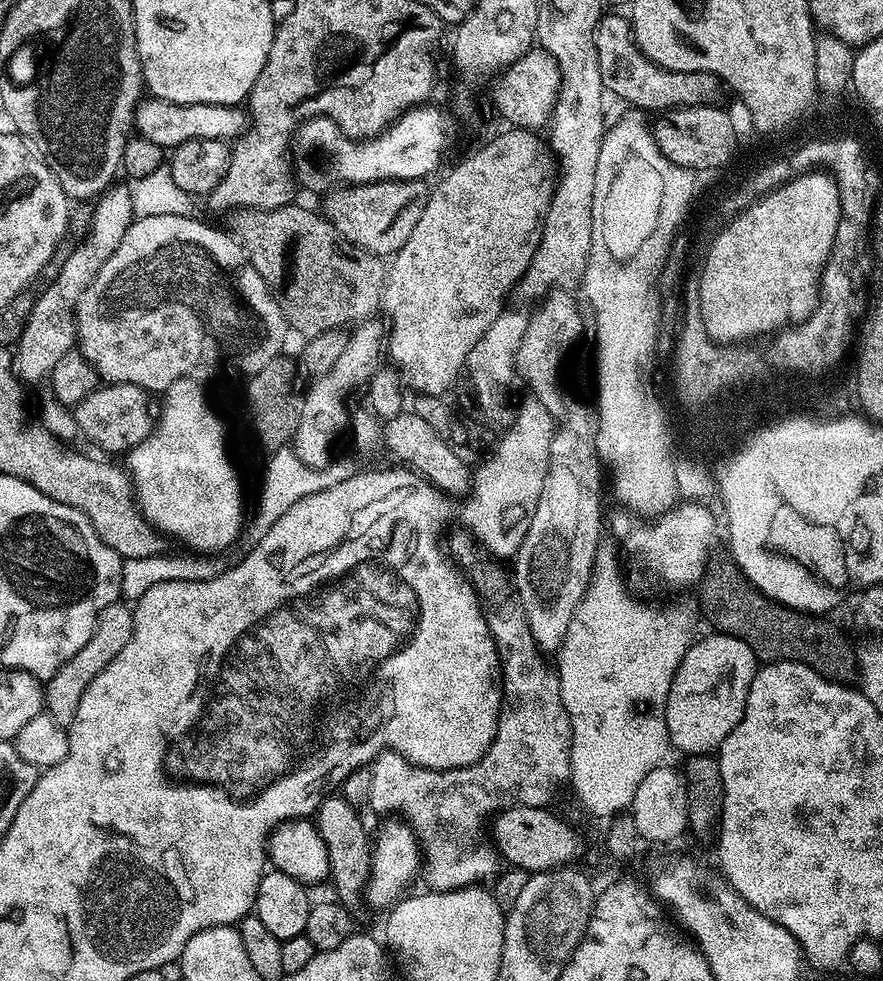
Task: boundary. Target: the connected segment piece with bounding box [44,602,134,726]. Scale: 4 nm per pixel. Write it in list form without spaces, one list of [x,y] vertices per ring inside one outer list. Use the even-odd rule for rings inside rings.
[[[124,602],[106,606],[106,610],[102,610],[102,614],[96,619],[96,629],[90,642],[86,642],[86,646],[82,646],[82,650],[78,650],[74,658],[70,658],[46,681],[44,688],[46,712],[59,724],[65,726],[71,724],[78,710],[78,704],[82,702],[82,696],[86,694],[90,682],[94,682],[94,678],[98,678],[98,674],[102,674],[102,670],[106,670],[106,666],[110,666],[114,658],[118,658],[118,654],[122,654],[122,646],[130,642],[130,634],[134,630],[132,613],[133,609]]]

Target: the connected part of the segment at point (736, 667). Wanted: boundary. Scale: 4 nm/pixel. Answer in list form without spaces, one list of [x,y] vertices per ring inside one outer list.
[[[711,634],[705,640],[689,643],[688,652],[682,658],[678,670],[674,674],[674,682],[670,684],[670,694],[666,702],[666,726],[668,742],[688,756],[707,756],[719,749],[720,743],[728,737],[742,722],[746,710],[746,698],[750,694],[750,682],[754,682],[754,674],[758,667],[758,653],[750,650],[746,642],[733,636]]]

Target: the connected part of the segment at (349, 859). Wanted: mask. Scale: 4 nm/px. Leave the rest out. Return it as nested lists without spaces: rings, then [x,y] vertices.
[[[328,794],[314,813],[315,826],[322,834],[322,842],[326,842],[326,854],[330,858],[330,884],[336,887],[335,899],[349,910],[355,909],[355,904],[362,900],[372,868],[370,832],[368,836],[356,812],[359,812],[357,805],[344,799],[343,795]]]

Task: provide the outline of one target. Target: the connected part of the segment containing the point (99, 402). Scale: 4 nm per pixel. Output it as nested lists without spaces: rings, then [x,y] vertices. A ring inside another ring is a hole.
[[[105,383],[97,387],[74,409],[76,426],[81,437],[93,440],[104,452],[127,454],[148,440],[154,431],[149,393],[133,384]]]

